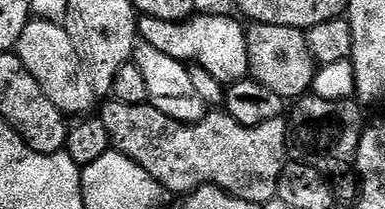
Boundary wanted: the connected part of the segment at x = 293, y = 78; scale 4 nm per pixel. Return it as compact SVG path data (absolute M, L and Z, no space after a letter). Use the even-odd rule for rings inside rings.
M253 24L248 27L250 66L252 81L271 88L281 98L296 100L306 97L313 89L313 78L317 75L318 65L311 56L311 48L305 39L306 31L286 26L262 26Z

